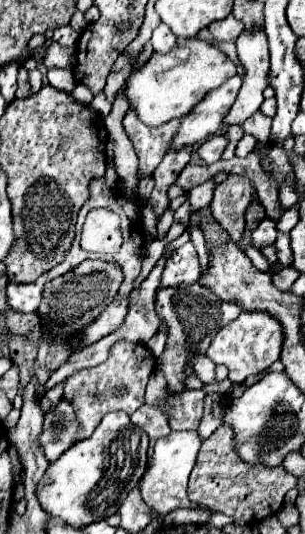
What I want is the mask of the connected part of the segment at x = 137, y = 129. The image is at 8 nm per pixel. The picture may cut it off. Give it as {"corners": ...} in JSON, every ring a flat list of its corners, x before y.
{"corners":[[134,111,126,113,124,129,130,141,134,143,134,151,140,159,140,177,152,175,152,171,158,167,158,163,166,155,166,147,174,137,174,131,178,129,178,125,180,125,180,119,172,119,162,127,146,127,144,123,140,123]]}

